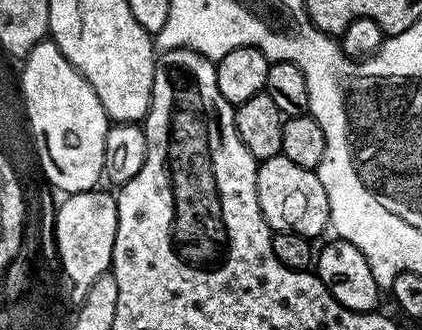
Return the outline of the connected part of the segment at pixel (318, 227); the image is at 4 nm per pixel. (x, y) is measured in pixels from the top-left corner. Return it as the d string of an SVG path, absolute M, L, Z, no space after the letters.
M281 156L259 163L256 175L258 204L262 208L262 216L273 231L294 232L303 238L316 240L324 229L329 229L326 188L322 188L315 170L298 168L298 164Z

